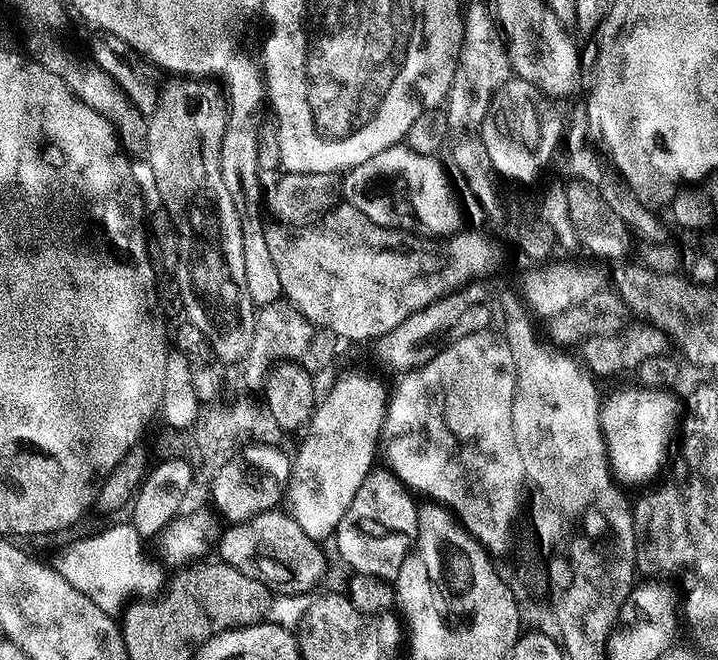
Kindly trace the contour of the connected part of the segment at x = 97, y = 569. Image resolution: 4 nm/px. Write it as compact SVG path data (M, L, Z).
M130 522L110 526L98 534L74 541L63 552L58 571L70 586L86 594L100 610L117 617L132 599L155 597L166 584L166 576L164 580L164 574L158 567L138 562L141 542L142 537Z

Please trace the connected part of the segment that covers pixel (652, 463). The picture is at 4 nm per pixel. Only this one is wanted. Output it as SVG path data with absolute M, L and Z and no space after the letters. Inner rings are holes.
M635 387L622 389L613 404L604 402L600 406L600 429L608 448L610 467L621 485L644 484L659 474L681 419L680 404L672 390Z

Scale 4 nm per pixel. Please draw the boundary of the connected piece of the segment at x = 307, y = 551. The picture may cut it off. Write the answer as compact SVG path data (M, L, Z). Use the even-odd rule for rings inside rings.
M287 511L263 512L223 529L218 541L219 559L234 566L246 578L262 582L268 591L281 596L305 595L324 576L324 552L319 543L302 531Z

